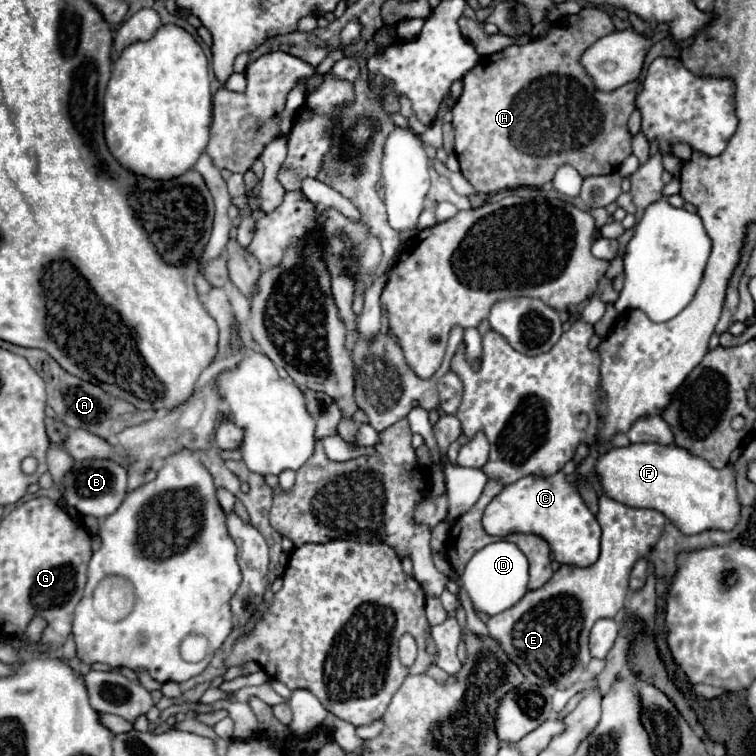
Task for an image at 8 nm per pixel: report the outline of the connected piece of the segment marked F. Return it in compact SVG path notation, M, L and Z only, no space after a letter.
M630 443L628 447L612 447L596 459L594 473L610 499L630 507L656 509L686 535L708 529L730 531L740 519L732 465L726 465L724 469L708 467L704 459L680 451L676 445Z

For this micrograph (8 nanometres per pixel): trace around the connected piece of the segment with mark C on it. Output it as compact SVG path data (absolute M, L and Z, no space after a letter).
M562 471L548 477L528 475L516 483L504 485L484 509L482 525L484 531L494 537L506 537L510 533L540 535L550 545L552 555L560 565L572 563L578 567L588 567L596 561L596 555L600 555L600 525L582 501L578 489Z

